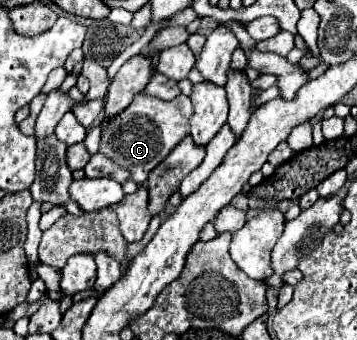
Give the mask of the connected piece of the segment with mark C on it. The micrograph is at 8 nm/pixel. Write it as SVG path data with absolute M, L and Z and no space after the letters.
M138 93L132 99L130 107L122 111L122 115L116 115L114 119L104 119L100 123L100 153L120 167L126 167L136 183L144 183L148 179L148 173L174 149L176 143L180 143L190 133L190 115L192 103L186 95L178 95L178 99L172 101L162 101L152 95Z

